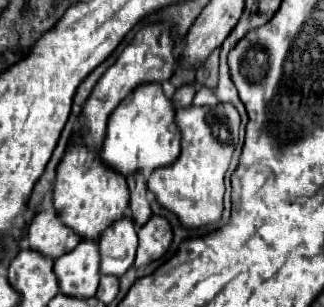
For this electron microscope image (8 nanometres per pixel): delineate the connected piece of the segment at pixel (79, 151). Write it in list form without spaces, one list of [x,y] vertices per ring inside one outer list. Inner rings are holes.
[[[75,139],[67,147],[57,167],[57,179],[53,185],[53,207],[57,211],[57,217],[81,239],[97,241],[99,235],[107,227],[111,227],[111,223],[125,215],[125,209],[129,207],[127,183],[123,175],[99,163],[99,151],[91,151],[91,147],[85,147],[79,139]]]

